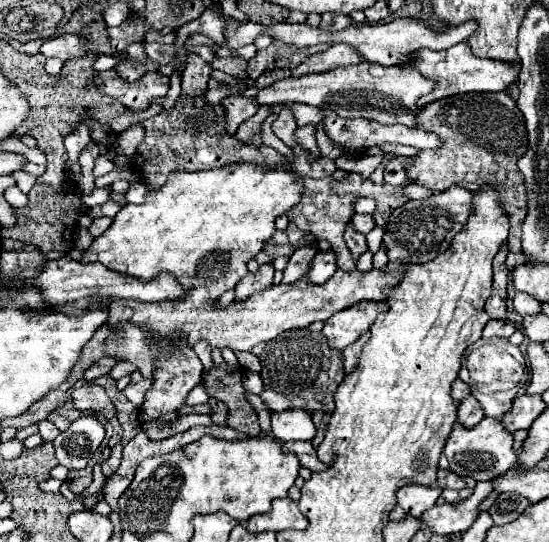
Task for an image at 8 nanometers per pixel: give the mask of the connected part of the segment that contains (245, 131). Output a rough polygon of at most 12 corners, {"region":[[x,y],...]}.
{"region":[[261,105],[237,129],[239,141],[261,145],[261,125],[273,111]]}

